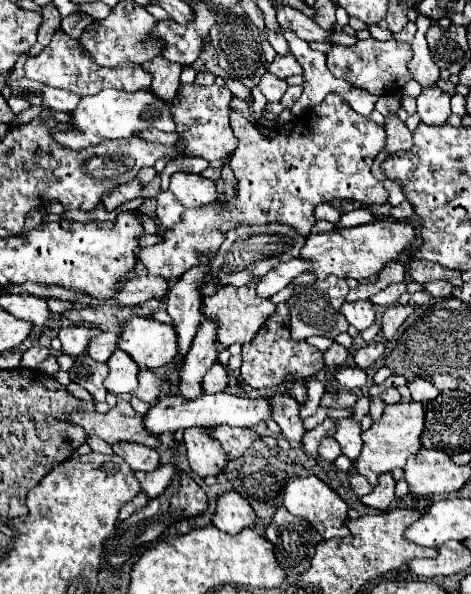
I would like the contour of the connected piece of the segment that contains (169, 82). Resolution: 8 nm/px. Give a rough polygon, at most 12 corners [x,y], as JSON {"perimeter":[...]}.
{"perimeter":[[156,56],[142,66],[154,76],[154,94],[172,102],[182,66]]}

